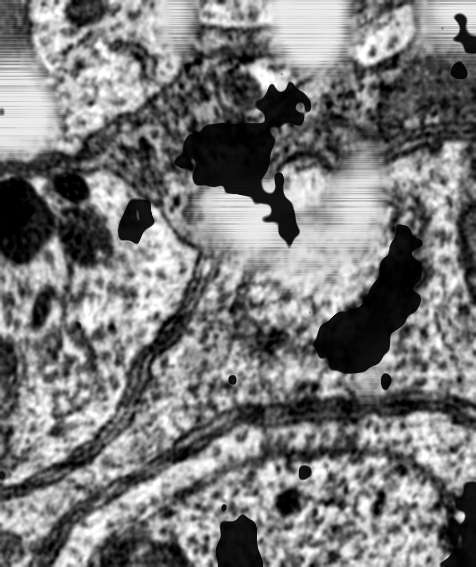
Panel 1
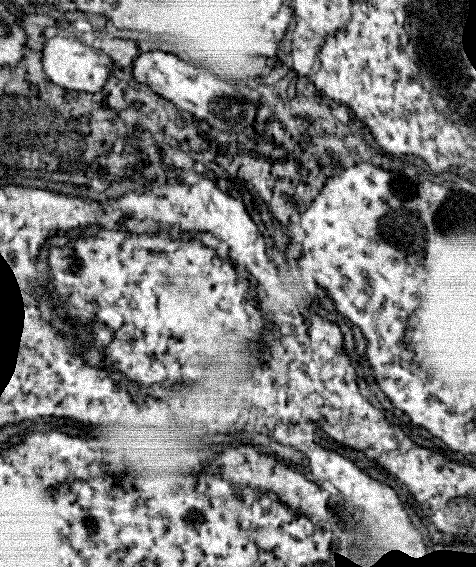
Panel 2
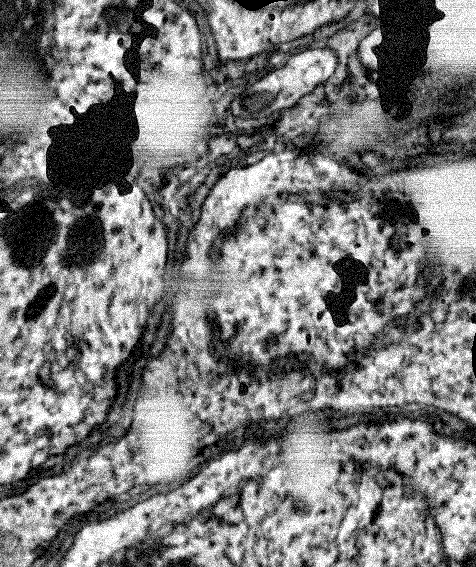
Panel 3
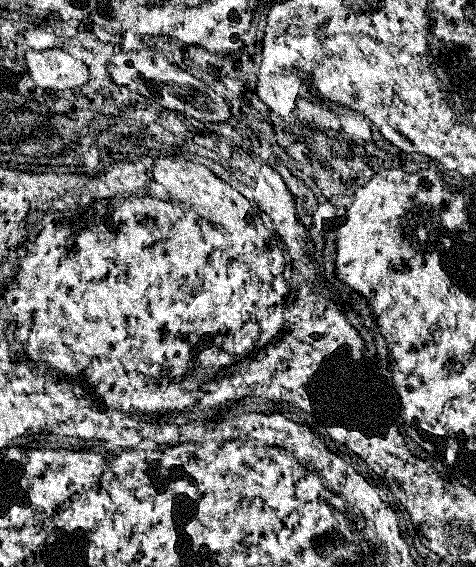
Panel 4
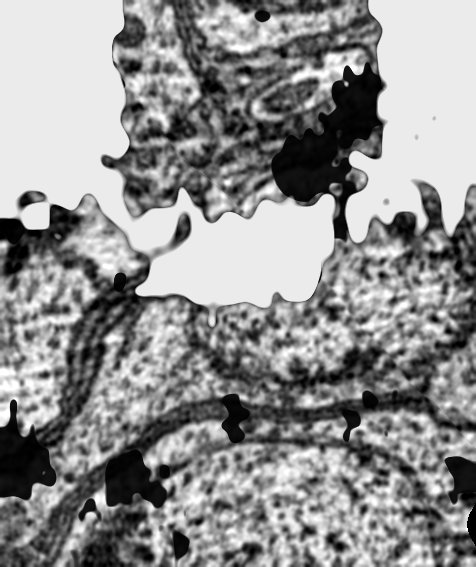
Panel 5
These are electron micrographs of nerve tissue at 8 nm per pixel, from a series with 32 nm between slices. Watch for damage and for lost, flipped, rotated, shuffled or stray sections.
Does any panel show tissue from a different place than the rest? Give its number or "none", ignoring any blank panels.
none

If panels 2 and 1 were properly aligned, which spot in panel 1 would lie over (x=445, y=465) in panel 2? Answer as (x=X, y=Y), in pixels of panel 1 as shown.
(x=26, y=499)

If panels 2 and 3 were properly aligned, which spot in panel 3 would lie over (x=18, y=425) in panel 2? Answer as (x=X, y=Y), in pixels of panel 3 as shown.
(x=441, y=410)

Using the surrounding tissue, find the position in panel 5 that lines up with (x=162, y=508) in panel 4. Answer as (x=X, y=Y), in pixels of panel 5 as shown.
(x=307, y=493)

